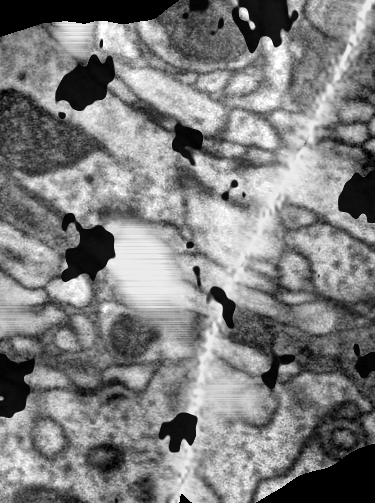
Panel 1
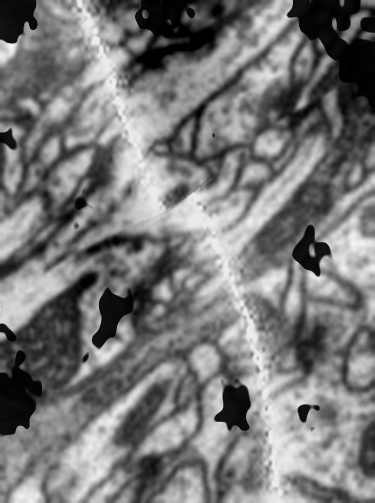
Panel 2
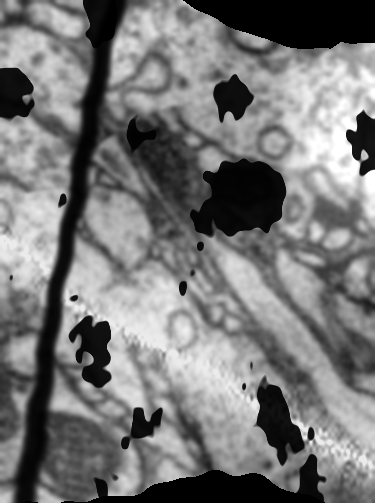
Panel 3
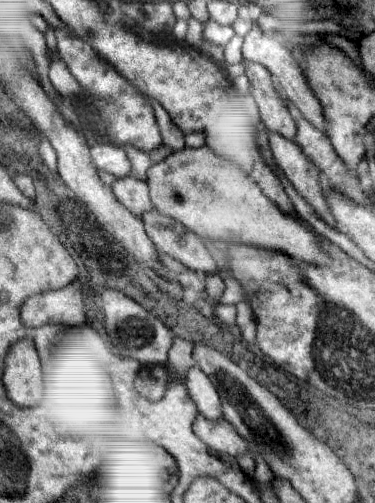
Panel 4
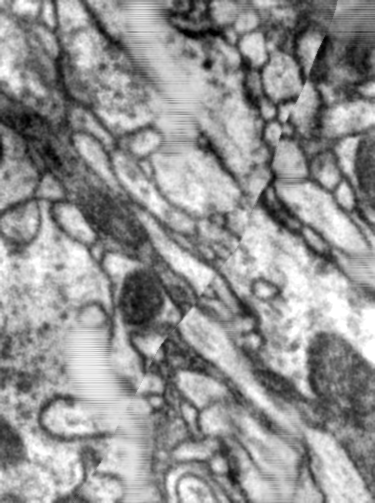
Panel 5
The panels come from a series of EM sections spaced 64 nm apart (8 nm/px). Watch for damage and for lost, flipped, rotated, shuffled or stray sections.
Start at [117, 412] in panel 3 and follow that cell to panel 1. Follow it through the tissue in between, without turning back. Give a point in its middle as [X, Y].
[214, 82]

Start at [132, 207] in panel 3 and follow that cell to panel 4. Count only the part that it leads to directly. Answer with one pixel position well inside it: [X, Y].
[211, 197]

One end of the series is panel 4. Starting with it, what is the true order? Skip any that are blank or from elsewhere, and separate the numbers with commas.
4, 2, 1, 5, 3

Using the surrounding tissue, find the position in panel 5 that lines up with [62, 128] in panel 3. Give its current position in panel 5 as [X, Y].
[81, 98]

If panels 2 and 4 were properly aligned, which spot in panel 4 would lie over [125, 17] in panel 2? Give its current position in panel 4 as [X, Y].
[230, 15]

